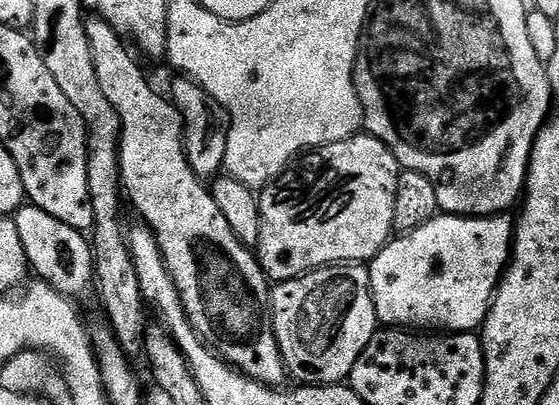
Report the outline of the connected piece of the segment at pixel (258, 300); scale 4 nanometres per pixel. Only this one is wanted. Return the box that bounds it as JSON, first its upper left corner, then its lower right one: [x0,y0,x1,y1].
[84,17,286,388]

